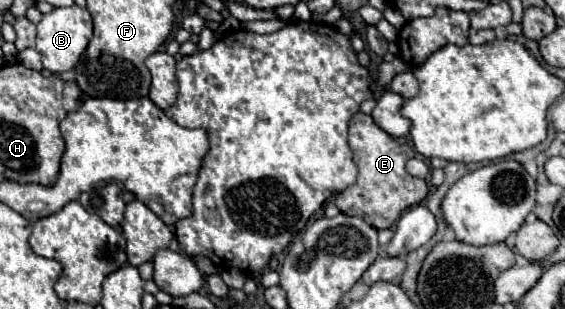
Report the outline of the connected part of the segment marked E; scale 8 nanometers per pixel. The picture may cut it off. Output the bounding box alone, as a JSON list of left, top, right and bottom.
[335,111,429,229]

